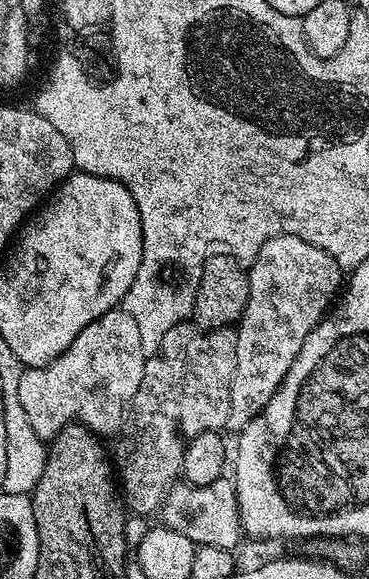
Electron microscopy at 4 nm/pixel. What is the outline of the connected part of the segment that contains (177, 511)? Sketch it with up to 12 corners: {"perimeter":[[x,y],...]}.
{"perimeter":[[173,485],[158,514],[197,546],[235,551],[236,487]]}

